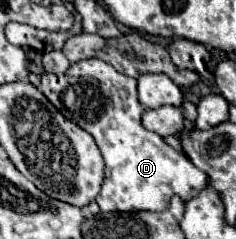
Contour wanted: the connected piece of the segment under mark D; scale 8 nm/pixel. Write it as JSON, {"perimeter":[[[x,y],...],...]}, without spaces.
{"perimeter":[[[88,58],[74,62],[64,74],[42,74],[40,90],[68,120],[76,122],[80,128],[84,128],[94,136],[106,162],[104,184],[100,194],[96,196],[96,202],[102,212],[140,212],[140,210],[162,212],[170,206],[172,196],[180,196],[182,202],[188,202],[206,188],[208,176],[202,170],[198,170],[182,152],[168,146],[162,136],[148,132],[142,126],[140,116],[144,108],[136,98],[136,80],[116,72],[108,62]]]}

